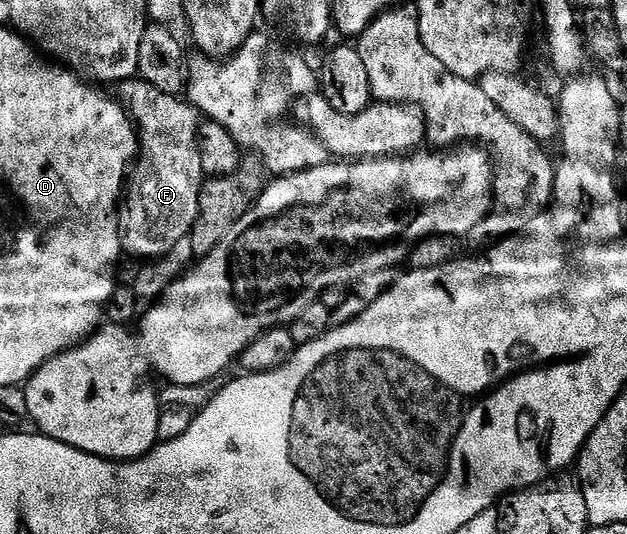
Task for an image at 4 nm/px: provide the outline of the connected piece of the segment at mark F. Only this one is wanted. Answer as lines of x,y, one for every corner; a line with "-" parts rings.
136,76
118,83
118,101
131,116
139,135
139,153
133,166
133,173
125,187
119,207
119,239
123,254
131,258
158,260
173,252
173,248
188,241
191,229
199,218
199,193
203,191
205,175
201,168
199,151
199,127
201,115
190,102
182,97
161,92
153,84

